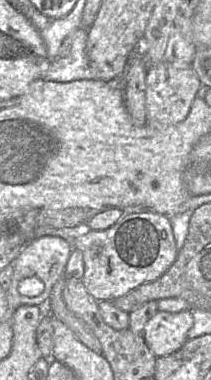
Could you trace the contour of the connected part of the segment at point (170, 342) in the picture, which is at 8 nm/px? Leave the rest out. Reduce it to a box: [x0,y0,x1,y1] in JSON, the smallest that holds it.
[144,309,193,358]

